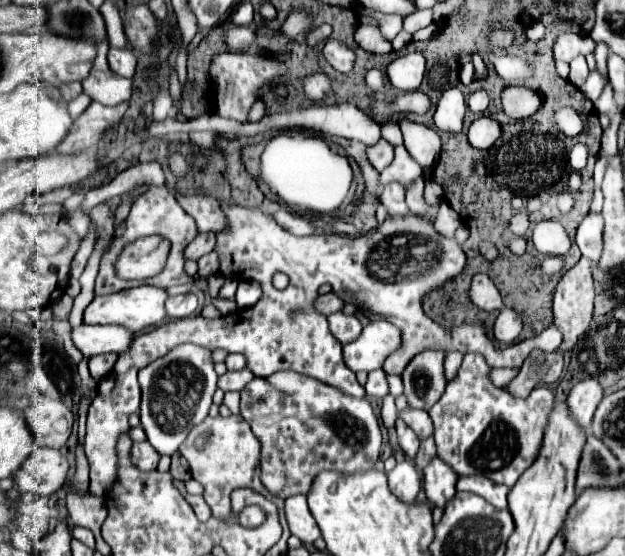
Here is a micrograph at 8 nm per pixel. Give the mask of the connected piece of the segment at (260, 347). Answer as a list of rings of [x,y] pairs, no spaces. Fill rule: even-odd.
[[[222,202],[222,208],[228,216],[228,224],[230,230],[228,232],[220,232],[218,234],[218,242],[216,242],[216,252],[220,254],[220,272],[226,278],[238,278],[238,280],[258,280],[262,284],[262,298],[250,308],[241,310],[236,315],[221,316],[216,319],[205,320],[201,315],[189,319],[176,319],[152,328],[150,332],[138,334],[130,348],[126,352],[120,354],[112,374],[98,384],[98,394],[88,410],[88,422],[86,422],[86,438],[84,438],[84,448],[86,448],[86,458],[90,462],[90,490],[92,494],[104,496],[106,490],[110,490],[110,486],[114,484],[116,478],[116,440],[118,434],[126,432],[130,428],[128,424],[128,416],[132,412],[138,412],[140,406],[140,386],[136,380],[136,374],[140,368],[144,368],[146,364],[150,364],[152,360],[160,358],[162,354],[166,354],[170,348],[174,348],[176,344],[184,344],[184,342],[192,342],[210,350],[218,348],[225,349],[229,353],[242,353],[246,356],[246,366],[254,372],[254,376],[266,378],[268,374],[274,374],[278,370],[294,370],[312,378],[322,380],[324,384],[342,388],[342,392],[352,394],[356,398],[364,398],[364,388],[358,384],[356,374],[352,370],[346,368],[346,364],[342,362],[342,344],[334,342],[334,336],[330,334],[328,328],[328,320],[324,314],[318,314],[312,308],[312,300],[318,296],[318,288],[322,284],[330,284],[332,292],[338,296],[346,296],[352,302],[358,302],[360,310],[366,310],[370,314],[376,316],[386,316],[390,318],[390,322],[397,326],[402,331],[402,350],[394,352],[390,356],[390,362],[394,362],[394,374],[402,374],[402,370],[408,366],[408,362],[424,352],[424,350],[442,350],[442,352],[452,352],[458,350],[462,354],[468,352],[476,352],[484,357],[488,362],[490,368],[514,368],[520,370],[524,358],[528,356],[532,350],[546,350],[546,352],[556,352],[562,344],[562,334],[558,328],[554,328],[554,324],[550,324],[542,334],[534,336],[534,338],[525,339],[525,344],[512,344],[504,350],[496,350],[494,344],[488,340],[484,330],[478,330],[476,324],[462,324],[462,326],[454,326],[452,330],[444,330],[440,328],[422,308],[422,298],[430,292],[430,290],[438,290],[440,286],[446,284],[446,280],[456,278],[458,274],[462,274],[462,270],[466,268],[466,254],[462,250],[462,246],[454,240],[454,238],[446,238],[442,234],[438,234],[434,230],[434,224],[426,218],[426,216],[416,216],[416,214],[406,214],[402,216],[390,216],[388,220],[384,220],[384,224],[380,224],[377,228],[371,230],[366,235],[358,236],[358,238],[348,238],[348,236],[341,236],[330,234],[314,234],[314,236],[294,236],[288,230],[284,230],[282,226],[278,226],[274,222],[274,218],[266,212],[260,210],[250,210],[244,206],[230,206],[230,202]],[[274,272],[286,272],[290,276],[290,286],[286,290],[276,290],[272,285]],[[292,310],[302,310],[300,314],[292,316]]]

